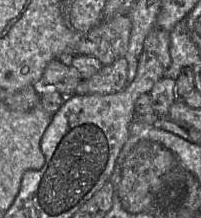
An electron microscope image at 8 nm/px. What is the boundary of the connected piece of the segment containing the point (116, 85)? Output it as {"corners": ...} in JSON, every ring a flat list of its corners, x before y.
{"corners":[[126,56,104,65,93,76,83,79,77,86,77,95,109,94,125,88,128,84,129,65]]}

